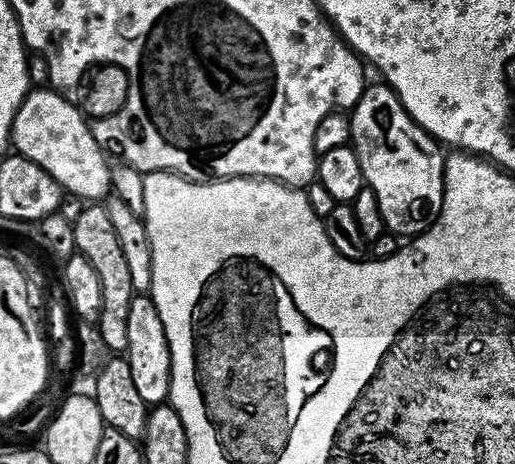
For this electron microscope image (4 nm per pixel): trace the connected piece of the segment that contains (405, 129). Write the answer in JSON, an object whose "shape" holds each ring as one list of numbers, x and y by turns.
{"shape":[[389,84,367,85,360,100,352,107,350,142,360,160,362,181,376,196,383,227,394,234,423,234,442,211,442,176,444,173,443,147,423,126,406,111,402,101]]}

